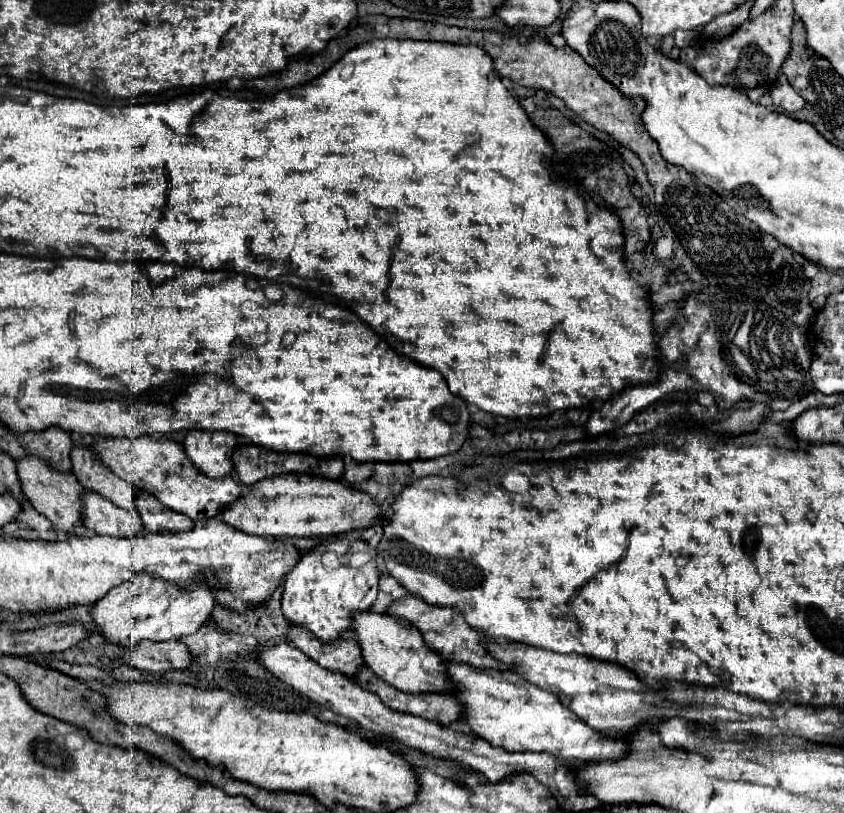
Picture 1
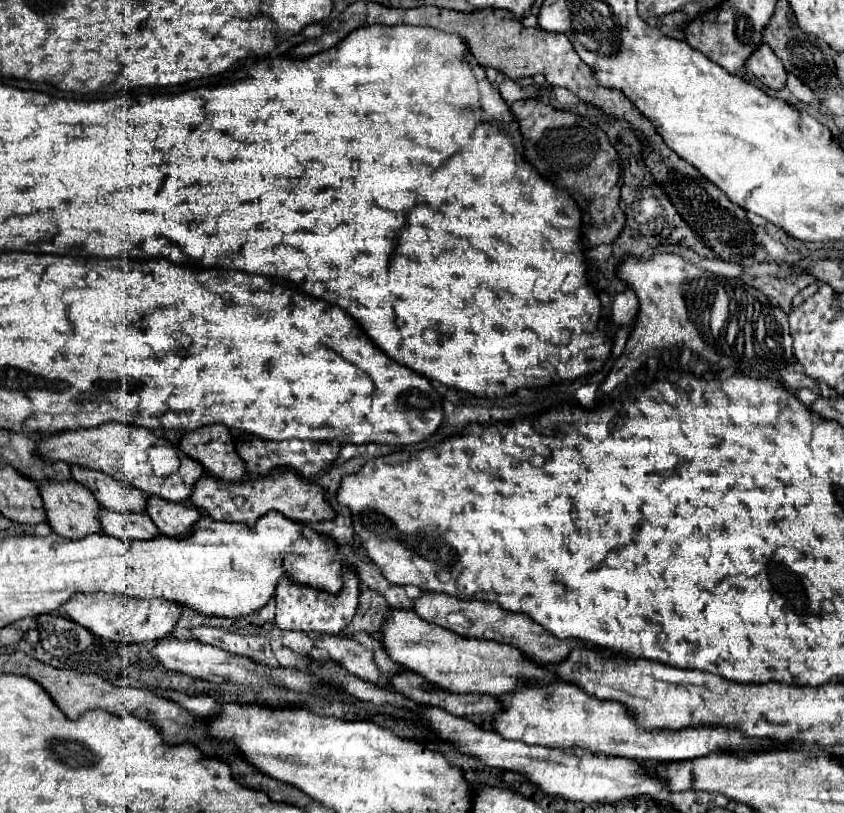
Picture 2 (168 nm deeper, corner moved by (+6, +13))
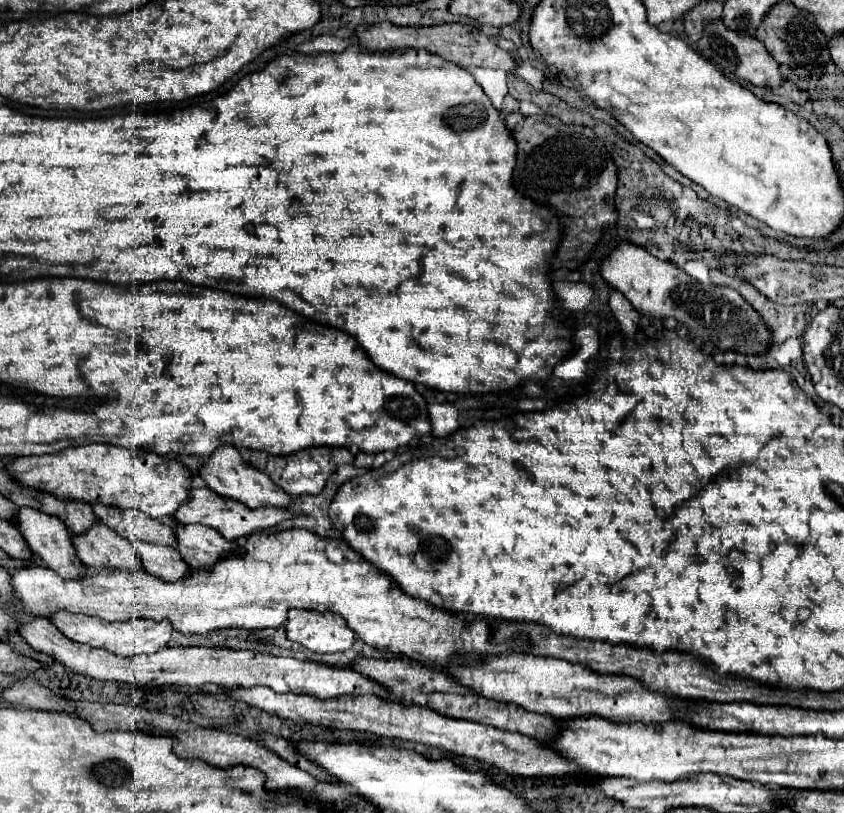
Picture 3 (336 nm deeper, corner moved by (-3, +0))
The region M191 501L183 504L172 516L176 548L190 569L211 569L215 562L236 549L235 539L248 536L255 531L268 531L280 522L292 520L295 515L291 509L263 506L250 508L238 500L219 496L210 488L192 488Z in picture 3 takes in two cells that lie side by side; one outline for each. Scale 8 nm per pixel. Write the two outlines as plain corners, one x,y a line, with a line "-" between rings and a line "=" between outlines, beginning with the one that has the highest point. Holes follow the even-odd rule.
207,486
205,488
192,488
191,494
191,501
177,509
177,512
171,518
172,522
183,525
200,524
210,526
211,529
217,530
223,538
230,541
248,536
255,531
268,531
280,522
292,520
295,517
291,509
277,508
275,506
250,508
250,506
238,500
230,500
219,496
=
173,523
174,533
176,537
176,548
180,552
181,557
189,565
190,569
211,569
215,562
230,554
236,549
234,541
223,538
219,532
215,529
211,529
210,526
200,524
183,525

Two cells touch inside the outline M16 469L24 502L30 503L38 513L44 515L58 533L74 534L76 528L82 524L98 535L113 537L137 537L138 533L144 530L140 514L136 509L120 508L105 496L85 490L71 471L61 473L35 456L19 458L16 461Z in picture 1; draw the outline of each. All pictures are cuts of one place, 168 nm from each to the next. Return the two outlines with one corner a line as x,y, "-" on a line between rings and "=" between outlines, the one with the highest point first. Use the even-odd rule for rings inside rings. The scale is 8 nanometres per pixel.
35,456
19,458
16,461
16,469
24,502
30,503
38,513
44,515
58,533
74,534
76,528
83,524
81,495
85,488
78,482
73,472
61,473
=
85,489
82,491
81,500
82,522
88,530
98,535
132,538
144,530
136,509
120,508
105,496

